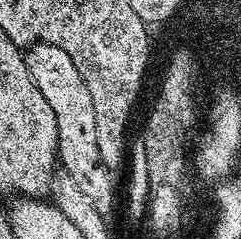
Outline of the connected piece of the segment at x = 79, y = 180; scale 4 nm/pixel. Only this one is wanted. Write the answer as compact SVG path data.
M32 44L25 49L24 55L28 74L32 74L32 82L36 82L48 106L52 106L52 114L56 114L61 171L69 174L84 198L96 206L100 218L113 221L114 211L120 208L120 192L118 196L118 188L114 185L115 173L100 158L100 145L96 142L100 114L92 106L92 94L80 70L76 70L76 62L72 62L72 58L68 58L60 46L51 44Z

